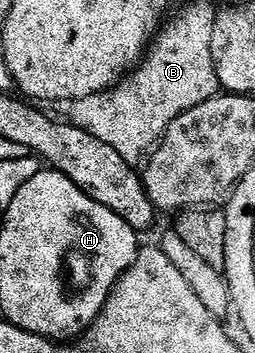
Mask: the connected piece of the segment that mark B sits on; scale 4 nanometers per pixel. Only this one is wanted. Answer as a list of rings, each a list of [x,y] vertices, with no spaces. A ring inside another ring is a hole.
[[[170,19],[168,21],[172,27],[166,22],[161,26],[135,70],[125,75],[115,87],[99,91],[90,97],[71,100],[70,103],[70,108],[72,107],[70,123],[98,137],[116,149],[123,158],[125,155],[136,155],[136,151],[144,147],[144,119],[136,119],[136,115],[164,115],[164,119],[171,119],[174,122],[172,115],[179,117],[183,111],[194,109],[194,105],[202,105],[202,101],[212,98],[218,91],[216,70],[212,60],[214,23],[208,23],[208,27],[176,27],[176,23]],[[160,95],[176,95],[176,99],[160,99]]]

